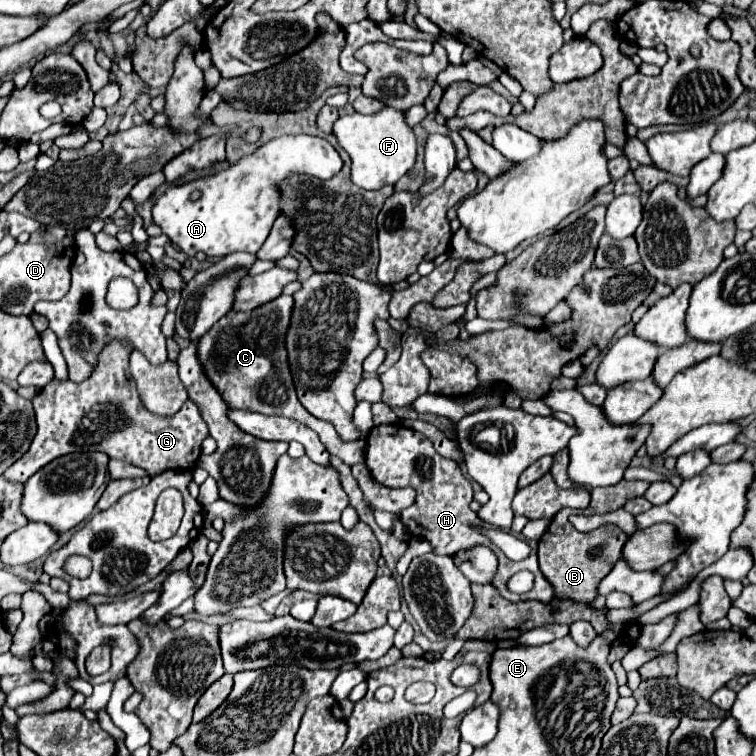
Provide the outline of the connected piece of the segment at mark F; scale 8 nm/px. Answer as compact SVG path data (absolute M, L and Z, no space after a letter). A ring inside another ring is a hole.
M384 106L376 114L362 116L358 112L342 116L334 122L334 136L338 138L340 146L352 158L352 182L364 190L380 190L384 184L396 184L414 164L416 164L416 136L412 128L406 124L406 116L402 110L392 106Z

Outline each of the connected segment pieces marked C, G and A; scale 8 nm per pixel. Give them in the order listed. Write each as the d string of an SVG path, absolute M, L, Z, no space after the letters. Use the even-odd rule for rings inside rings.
M282 294L248 312L230 310L230 314L222 318L222 322L216 322L204 334L204 338L200 338L198 356L206 370L206 376L220 390L228 406L254 410L260 414L278 414L298 420L304 426L312 428L318 434L320 442L326 446L326 450L332 456L338 456L344 464L354 466L358 462L364 462L366 440L342 442L334 426L330 426L330 422L318 422L318 418L306 414L306 408L296 398L294 382L290 376L286 342L282 350L282 338L286 340L286 332L292 320L292 308L294 308L294 298Z
M112 340L102 348L90 378L82 384L54 378L34 396L32 404L36 410L38 432L30 450L4 472L4 478L10 478L12 482L26 482L54 458L70 452L94 450L144 468L150 478L166 470L194 470L202 450L202 440L208 436L208 424L192 400L188 400L172 418L148 412L142 406L130 376L130 348L132 344L128 340Z
M306 134L280 136L212 176L168 186L166 192L154 200L152 220L188 258L194 258L198 252L204 252L208 258L228 256L232 252L258 252L280 214L282 182L292 176L328 180L340 172L342 164L340 154L324 138ZM194 190L202 192L198 202L190 202Z

